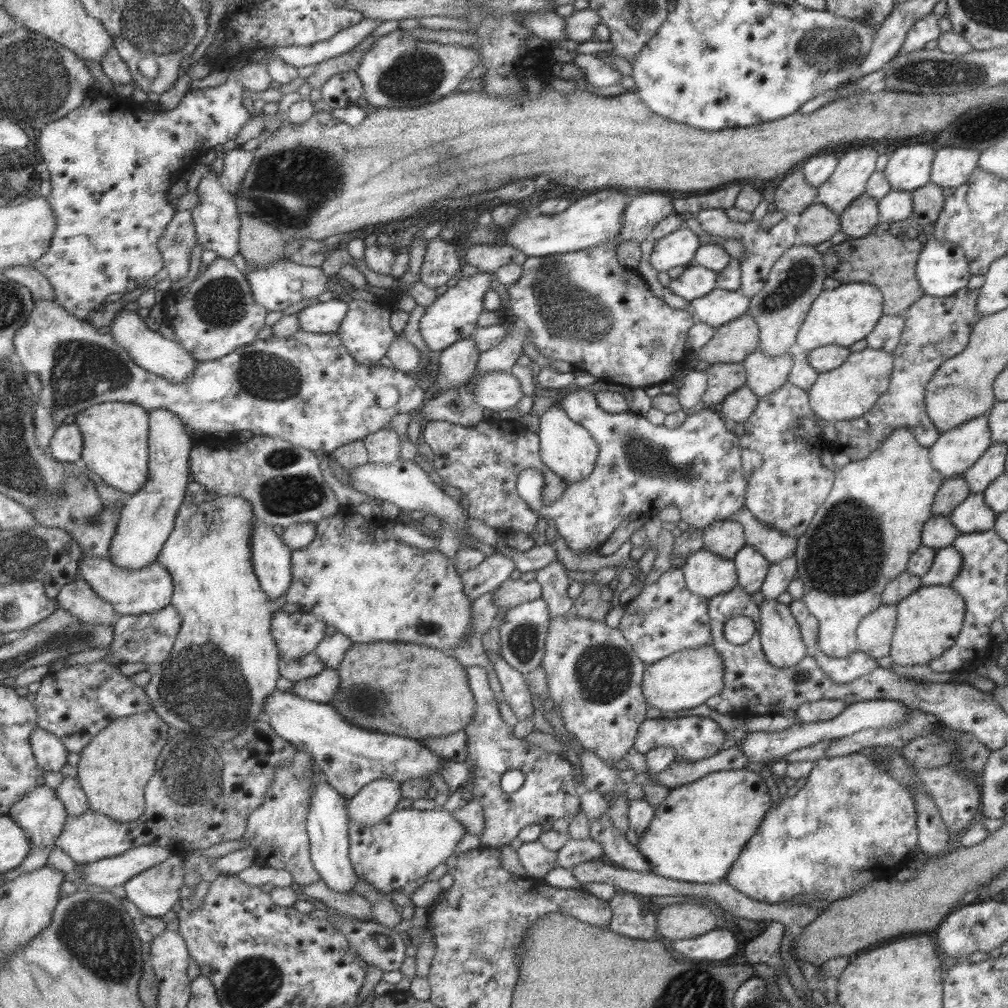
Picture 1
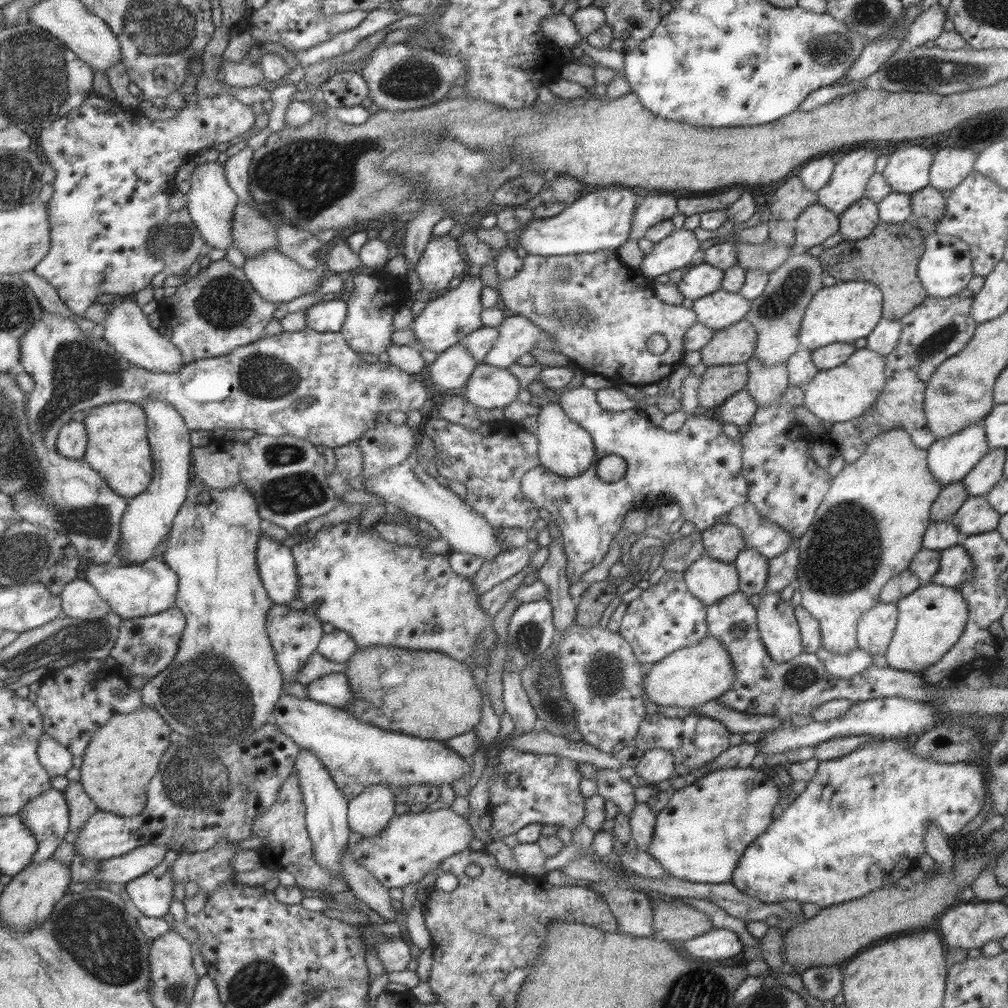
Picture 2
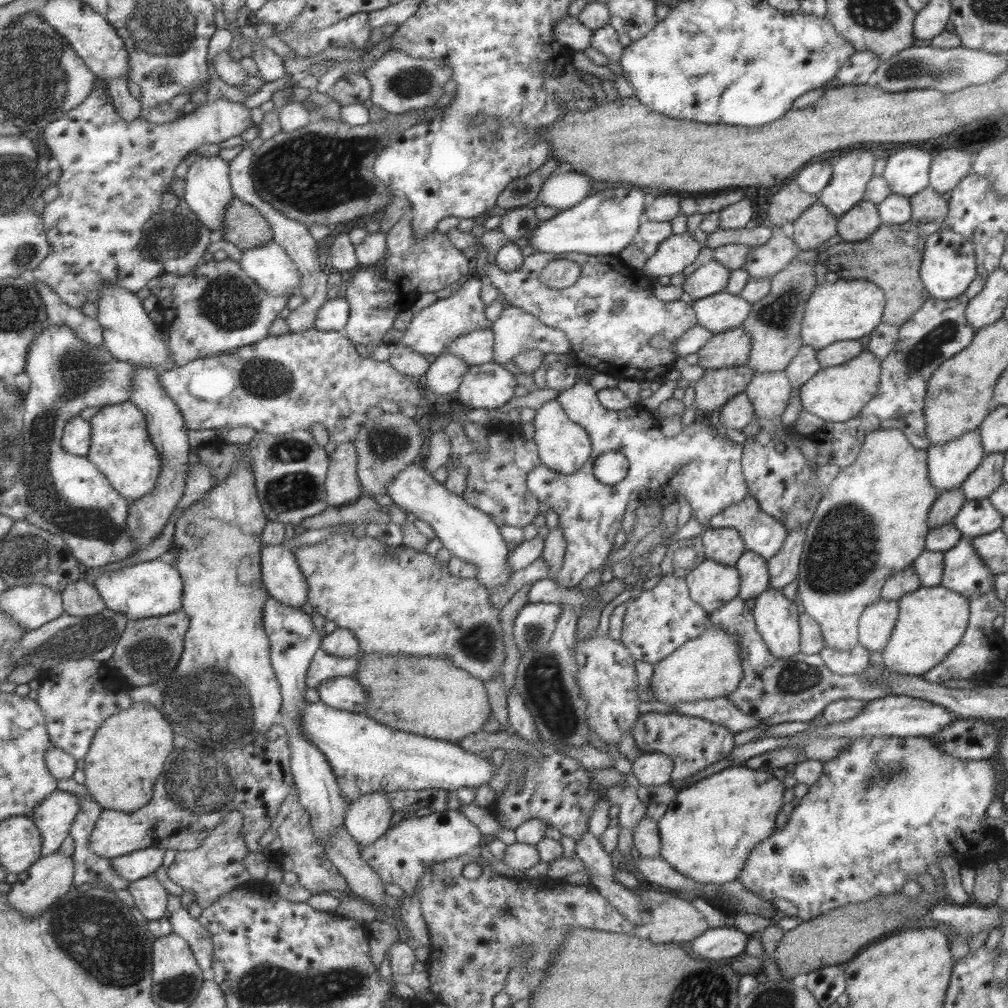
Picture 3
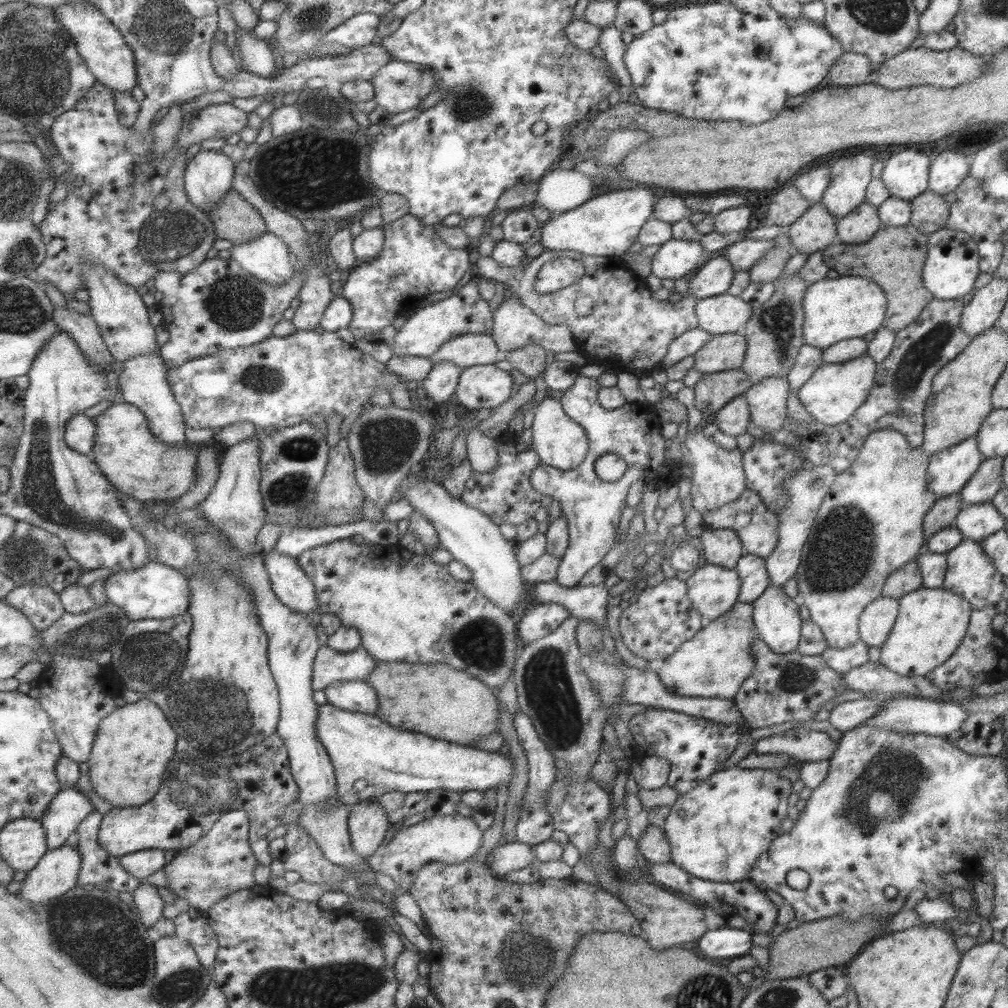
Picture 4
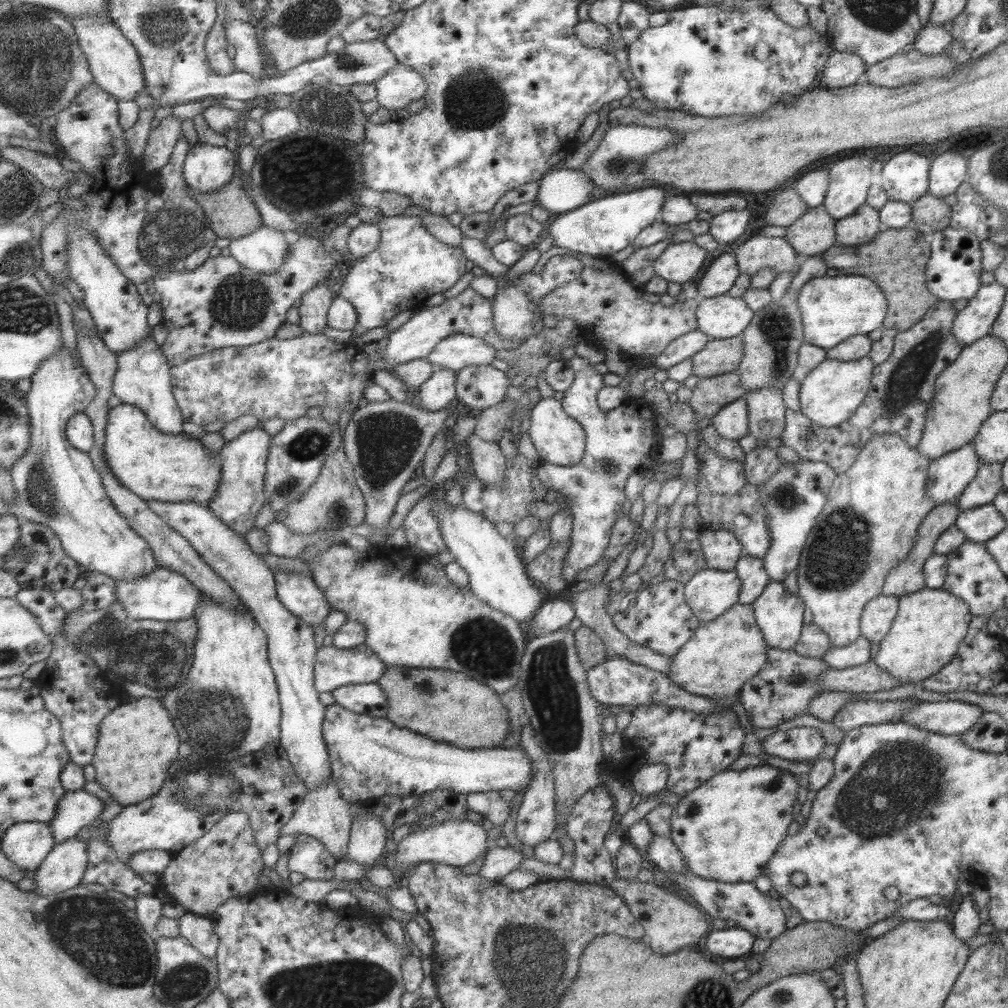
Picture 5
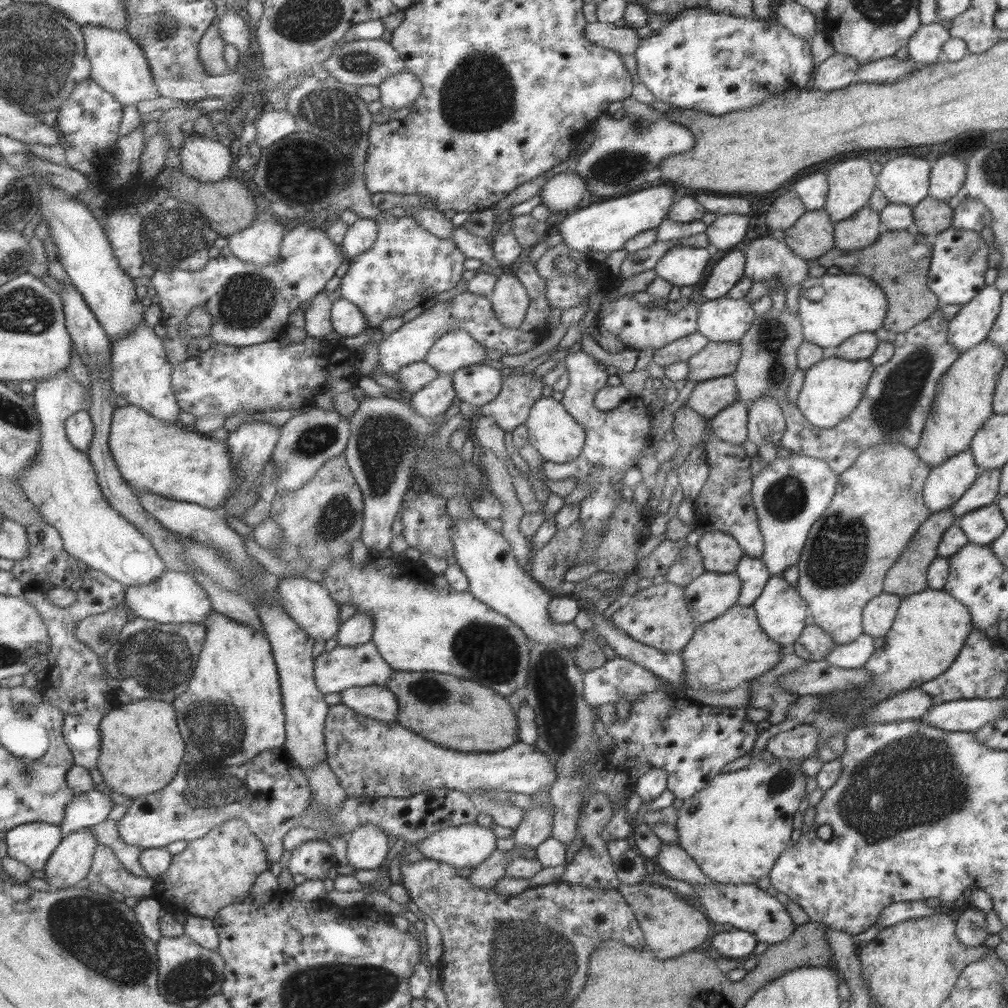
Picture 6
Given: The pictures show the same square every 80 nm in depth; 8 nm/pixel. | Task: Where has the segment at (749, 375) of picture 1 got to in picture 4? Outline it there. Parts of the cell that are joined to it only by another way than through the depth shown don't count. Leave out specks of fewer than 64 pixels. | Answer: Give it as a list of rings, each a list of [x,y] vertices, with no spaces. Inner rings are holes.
[[[767,377],[753,383],[744,393],[750,410],[750,421],[768,434],[783,427],[787,417],[789,392],[785,377]]]

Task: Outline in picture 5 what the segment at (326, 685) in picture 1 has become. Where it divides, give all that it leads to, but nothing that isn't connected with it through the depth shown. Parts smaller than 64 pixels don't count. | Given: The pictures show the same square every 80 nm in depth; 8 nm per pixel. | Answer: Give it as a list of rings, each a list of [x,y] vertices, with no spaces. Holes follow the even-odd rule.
[[[375,683],[348,684],[330,690],[334,703],[357,714],[384,717],[387,705],[385,695]]]

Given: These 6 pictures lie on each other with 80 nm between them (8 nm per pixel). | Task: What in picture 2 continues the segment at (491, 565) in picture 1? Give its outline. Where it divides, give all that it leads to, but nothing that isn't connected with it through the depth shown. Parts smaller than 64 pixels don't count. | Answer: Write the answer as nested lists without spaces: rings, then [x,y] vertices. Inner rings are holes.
[[[527,540],[527,544],[519,549],[501,551],[493,560],[485,562],[481,568],[469,578],[475,594],[483,594],[499,582],[517,574],[525,568],[531,556],[539,549],[534,541]]]

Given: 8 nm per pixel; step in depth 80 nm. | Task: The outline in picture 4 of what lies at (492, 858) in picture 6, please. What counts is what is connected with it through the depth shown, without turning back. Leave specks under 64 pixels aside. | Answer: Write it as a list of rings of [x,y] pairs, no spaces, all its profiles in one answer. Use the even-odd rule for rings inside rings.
[[[514,841],[496,846],[492,850],[492,856],[490,873],[503,878],[505,874],[529,867],[534,859],[534,851],[530,844]]]

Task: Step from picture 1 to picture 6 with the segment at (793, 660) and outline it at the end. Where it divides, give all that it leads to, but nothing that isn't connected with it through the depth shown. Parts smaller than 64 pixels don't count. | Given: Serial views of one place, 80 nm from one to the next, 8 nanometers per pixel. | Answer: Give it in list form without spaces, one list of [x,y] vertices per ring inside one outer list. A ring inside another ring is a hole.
[[[781,574],[779,576],[770,576],[767,579],[760,595],[751,605],[761,631],[766,634],[769,640],[776,642],[783,648],[790,648],[794,644],[794,640],[805,627],[805,617],[810,613],[806,602],[798,595],[796,588],[789,585]]]

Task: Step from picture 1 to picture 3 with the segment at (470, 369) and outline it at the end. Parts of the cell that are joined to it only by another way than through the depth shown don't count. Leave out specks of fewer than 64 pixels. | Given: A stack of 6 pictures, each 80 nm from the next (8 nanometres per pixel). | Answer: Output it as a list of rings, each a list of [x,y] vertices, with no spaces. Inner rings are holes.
[[[438,354],[424,372],[420,383],[425,392],[433,390],[447,402],[447,398],[455,395],[468,367],[467,363],[454,354]]]

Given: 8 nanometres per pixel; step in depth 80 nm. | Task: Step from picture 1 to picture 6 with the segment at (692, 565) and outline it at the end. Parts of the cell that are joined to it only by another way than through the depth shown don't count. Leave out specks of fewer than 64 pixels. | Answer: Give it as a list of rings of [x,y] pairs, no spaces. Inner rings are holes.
[[[703,571],[682,589],[688,612],[696,625],[710,622],[736,603],[741,588],[733,573]]]

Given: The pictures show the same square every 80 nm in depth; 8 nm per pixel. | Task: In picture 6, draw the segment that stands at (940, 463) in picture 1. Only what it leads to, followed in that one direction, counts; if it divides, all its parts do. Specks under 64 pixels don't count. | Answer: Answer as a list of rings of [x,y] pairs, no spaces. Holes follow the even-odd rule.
[[[968,448],[931,467],[921,492],[925,508],[930,513],[949,510],[980,471]]]

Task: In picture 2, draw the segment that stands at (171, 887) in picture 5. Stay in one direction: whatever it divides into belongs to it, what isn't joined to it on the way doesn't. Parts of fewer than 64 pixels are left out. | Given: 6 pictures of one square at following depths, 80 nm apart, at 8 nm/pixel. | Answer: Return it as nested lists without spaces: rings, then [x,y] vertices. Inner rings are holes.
[[[220,838],[203,852],[181,852],[176,856],[172,866],[172,879],[175,883],[187,881],[197,883],[199,890],[203,890],[206,898],[222,882],[235,881],[235,871],[230,867],[230,858],[240,849],[233,848],[233,840]]]

